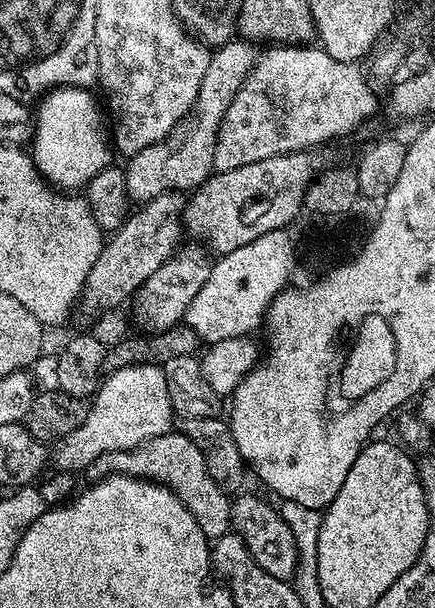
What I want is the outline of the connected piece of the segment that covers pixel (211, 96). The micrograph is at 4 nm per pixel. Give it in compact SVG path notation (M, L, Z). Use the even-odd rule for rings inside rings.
M231 40L225 46L217 47L210 55L198 99L188 117L179 122L177 128L163 142L152 144L129 157L127 162L130 163L125 163L124 169L128 180L126 197L131 203L145 204L173 190L193 192L215 173L218 129L224 120L224 112L228 112L228 104L232 104L236 92L240 92L255 64L256 53L254 54L253 48L255 49L246 40Z

